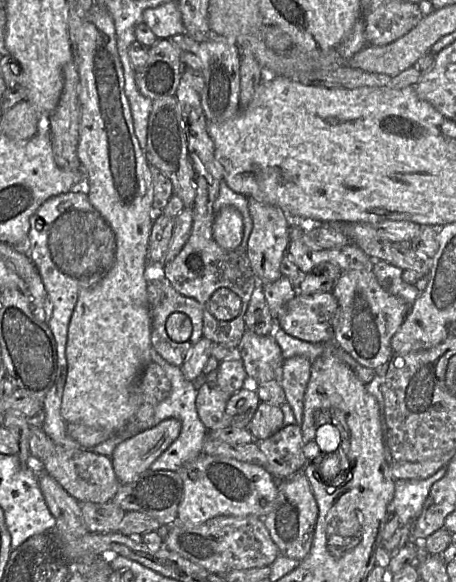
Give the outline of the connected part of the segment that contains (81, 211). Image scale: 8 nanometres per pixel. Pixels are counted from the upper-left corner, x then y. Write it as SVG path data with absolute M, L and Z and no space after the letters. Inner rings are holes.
M74 189L45 201L30 217L28 257L35 264L48 294L46 309L47 326L56 342L57 370L61 376L61 386L65 386L67 376L66 344L71 316L81 291L100 282L115 262L114 236L105 220L91 205L86 191Z

